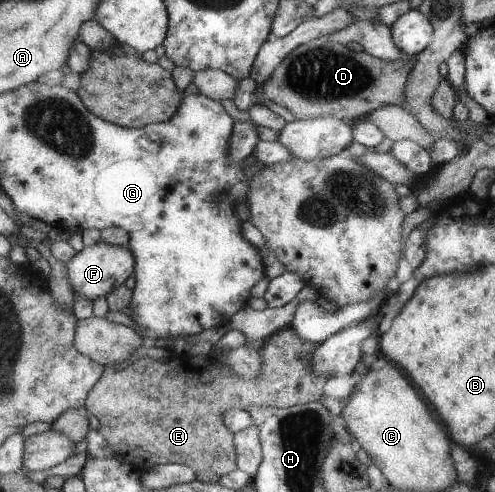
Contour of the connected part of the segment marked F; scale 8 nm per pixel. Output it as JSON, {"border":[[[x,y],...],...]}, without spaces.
{"border":[[[98,241],[92,246],[84,247],[70,263],[65,264],[64,273],[74,294],[94,302],[98,297],[107,297],[124,285],[126,279],[134,275],[136,264],[134,251],[128,245],[108,245]]]}

